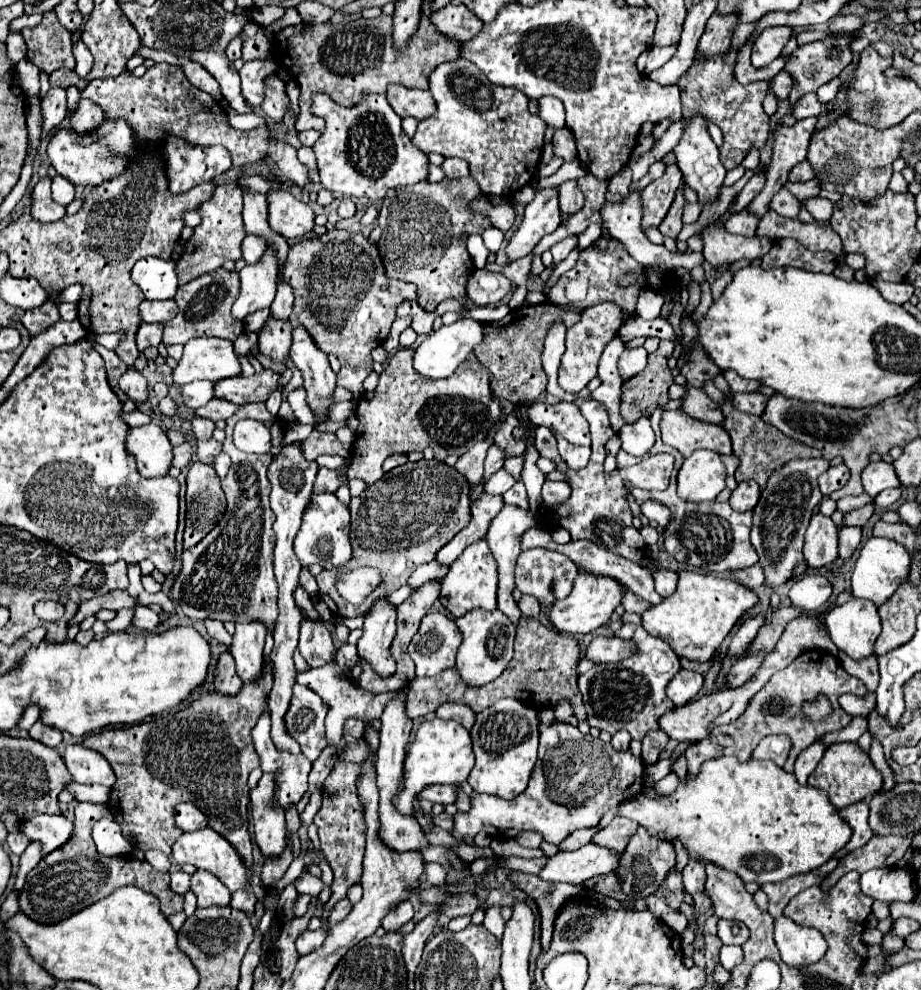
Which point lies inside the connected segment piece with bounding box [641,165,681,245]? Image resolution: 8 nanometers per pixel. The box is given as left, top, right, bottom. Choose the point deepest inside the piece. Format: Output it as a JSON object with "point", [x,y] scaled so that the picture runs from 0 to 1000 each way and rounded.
{"point":[713,200]}

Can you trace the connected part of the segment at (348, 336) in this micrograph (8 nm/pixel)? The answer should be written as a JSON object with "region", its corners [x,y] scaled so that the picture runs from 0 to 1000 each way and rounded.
{"region":[[[359,231],[346,239],[327,241],[325,245],[316,245],[307,284],[312,284],[312,288],[318,292],[318,298],[320,298],[318,314],[314,318],[316,328],[329,330],[351,357],[362,357],[370,365],[366,389],[377,391],[385,401],[392,401],[394,385],[398,379],[405,377],[403,355],[405,351],[412,351],[420,342],[431,310],[438,304],[453,302],[451,286],[420,282],[416,274],[416,262],[412,258],[409,247],[401,245],[396,237],[381,235],[375,231]]]}

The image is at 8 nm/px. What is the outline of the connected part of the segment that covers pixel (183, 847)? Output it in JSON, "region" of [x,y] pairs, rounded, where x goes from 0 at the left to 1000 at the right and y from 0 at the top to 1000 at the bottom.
{"region":[[[229,835],[216,837],[216,839],[207,839],[207,841],[199,841],[186,856],[186,866],[197,874],[197,872],[207,872],[214,878],[223,878],[227,882],[231,882],[251,902],[260,900],[260,898],[268,898],[275,900],[279,904],[279,908],[288,908],[290,898],[286,898],[286,892],[279,884],[270,884],[262,866],[257,864],[257,860],[249,854],[246,847],[242,847],[238,841],[233,841]]]}

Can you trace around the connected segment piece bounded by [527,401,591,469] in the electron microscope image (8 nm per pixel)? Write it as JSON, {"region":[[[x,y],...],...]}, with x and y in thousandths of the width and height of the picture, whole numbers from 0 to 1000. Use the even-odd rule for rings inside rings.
{"region":[[[581,405],[572,413],[572,421],[579,429],[590,429],[600,435],[609,464],[620,474],[633,474],[640,468],[640,431],[624,407],[609,405],[598,409],[592,405]]]}

